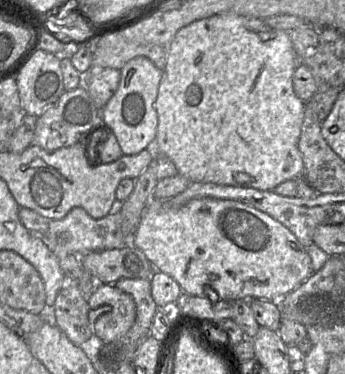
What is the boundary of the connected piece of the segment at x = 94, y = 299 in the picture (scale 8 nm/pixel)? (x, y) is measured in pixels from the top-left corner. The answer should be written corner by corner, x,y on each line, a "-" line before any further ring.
97,284
88,294
87,302
90,309
97,311
92,333
103,343
119,339
135,322
136,305
132,296
114,284

